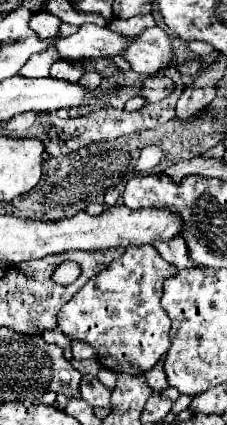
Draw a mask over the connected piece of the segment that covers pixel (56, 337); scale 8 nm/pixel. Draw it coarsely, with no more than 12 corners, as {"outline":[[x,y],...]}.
{"outline":[[58,327],[44,331],[46,343],[56,343],[62,349],[70,349],[70,339],[62,335]]}

